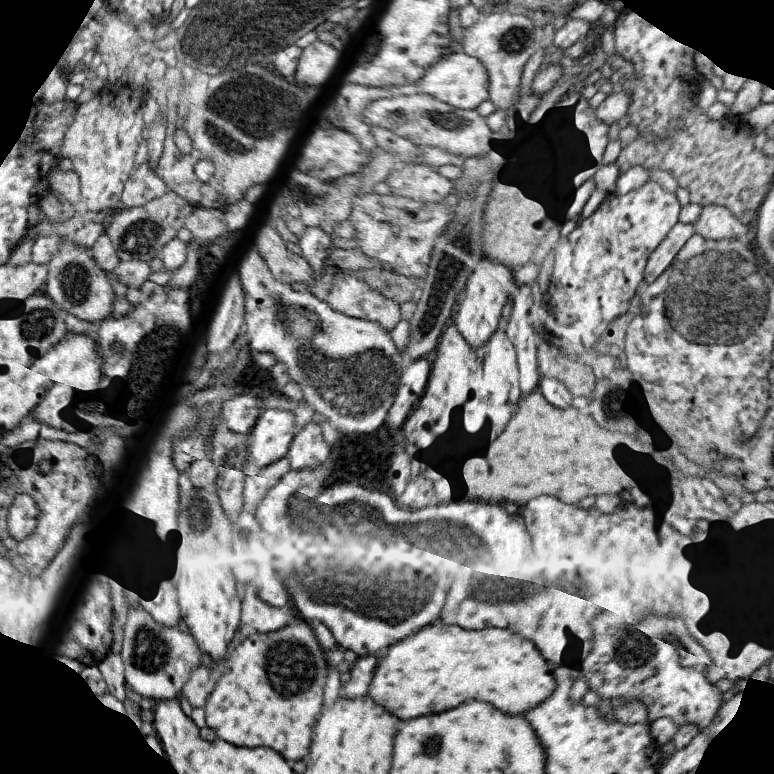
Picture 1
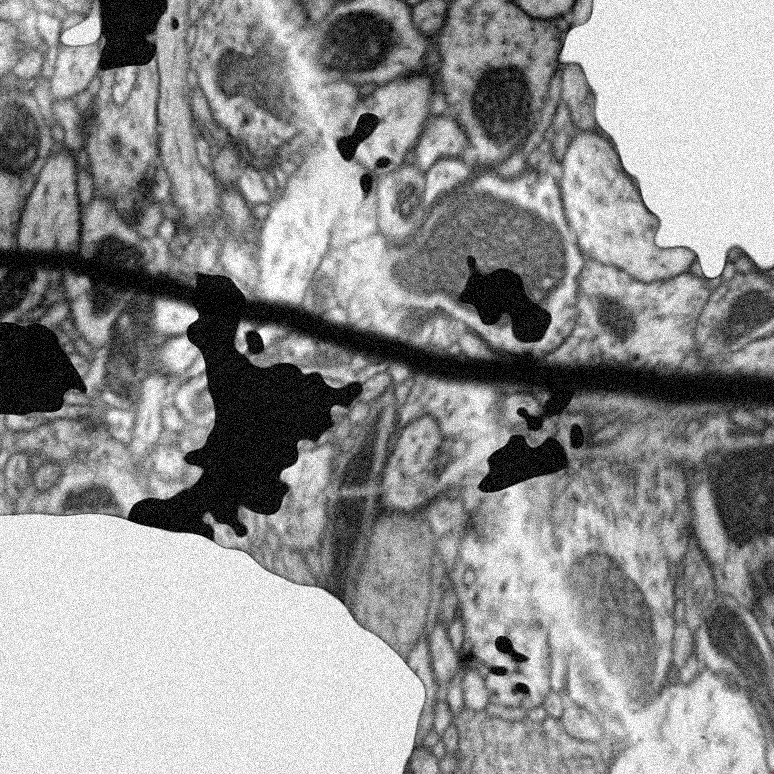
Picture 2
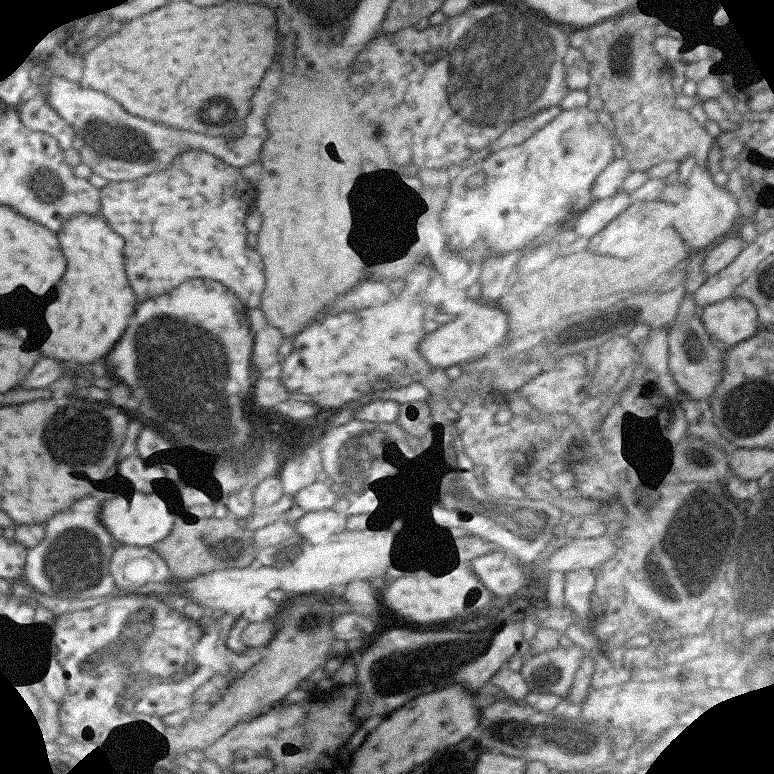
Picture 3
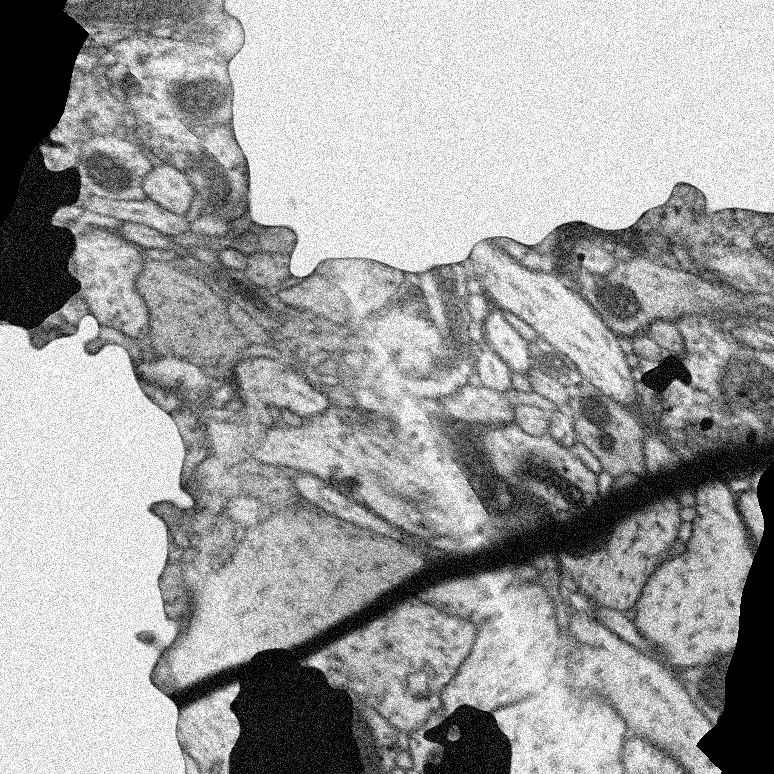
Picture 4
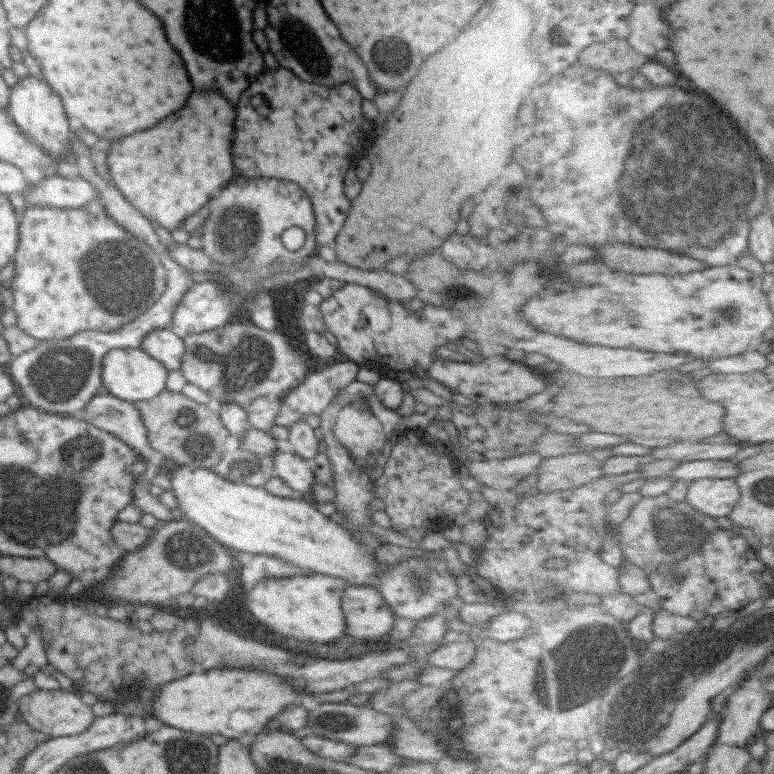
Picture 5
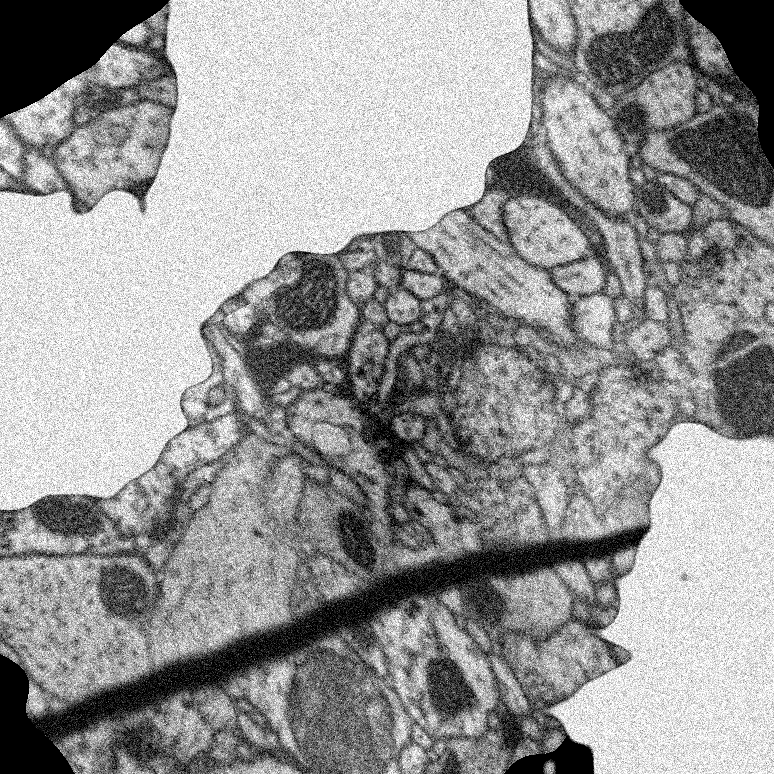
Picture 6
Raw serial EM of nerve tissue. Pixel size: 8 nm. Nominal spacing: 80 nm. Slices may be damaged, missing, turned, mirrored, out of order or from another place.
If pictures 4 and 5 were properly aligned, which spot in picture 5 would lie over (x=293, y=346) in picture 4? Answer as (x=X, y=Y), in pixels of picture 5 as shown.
(x=486, y=422)

